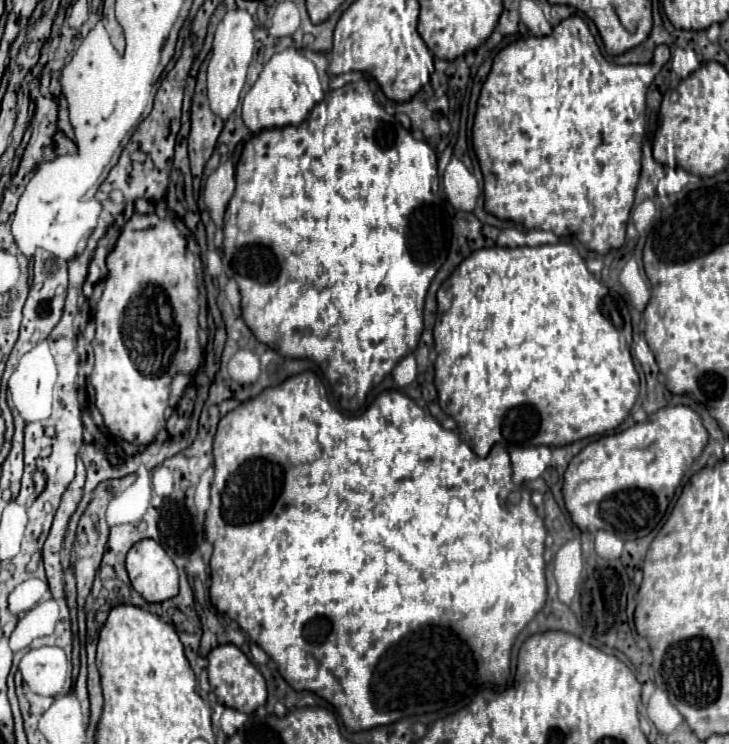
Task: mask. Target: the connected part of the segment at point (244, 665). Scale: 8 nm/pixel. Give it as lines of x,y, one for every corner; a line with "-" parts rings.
232,643
218,645
208,653
208,681
212,693
226,707
238,709
242,713
254,713
256,707
266,703
266,681
262,673
250,663
250,659

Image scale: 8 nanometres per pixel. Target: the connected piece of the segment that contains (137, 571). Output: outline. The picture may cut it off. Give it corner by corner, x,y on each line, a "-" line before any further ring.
142,539
126,555
132,587
148,601
160,603
178,595
178,569
154,539

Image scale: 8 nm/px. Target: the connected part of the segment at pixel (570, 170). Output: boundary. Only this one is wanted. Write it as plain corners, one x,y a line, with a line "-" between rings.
572,15
558,23
550,35
546,37
526,37
510,43
504,47
492,63
492,69
488,73
486,83
482,85
478,109
474,117
474,129
472,129
472,147
480,161
480,169
484,175
484,209
498,219
510,219
514,223
522,223
528,229
544,229
552,231
558,237
576,237
582,245
596,253
608,253
610,249
620,249
624,245
626,237
626,221
630,217
630,209
634,203
634,189
638,185
640,177
640,157
642,157
642,145
645,137
646,115
646,91
650,83
654,81
656,73
660,71
660,65
668,61
670,57
656,59
652,65
614,65
604,59
600,53
590,29
586,23

